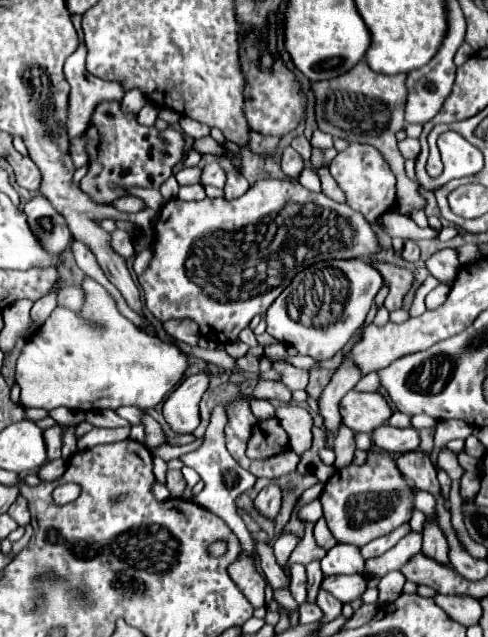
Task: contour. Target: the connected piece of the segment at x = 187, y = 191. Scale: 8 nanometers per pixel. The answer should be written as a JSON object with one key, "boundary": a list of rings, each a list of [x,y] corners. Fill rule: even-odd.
{"boundary":[[[202,184],[182,186],[178,198],[180,198],[180,200],[202,200],[202,198],[206,198],[206,194],[204,194],[204,186],[202,186]]]}

